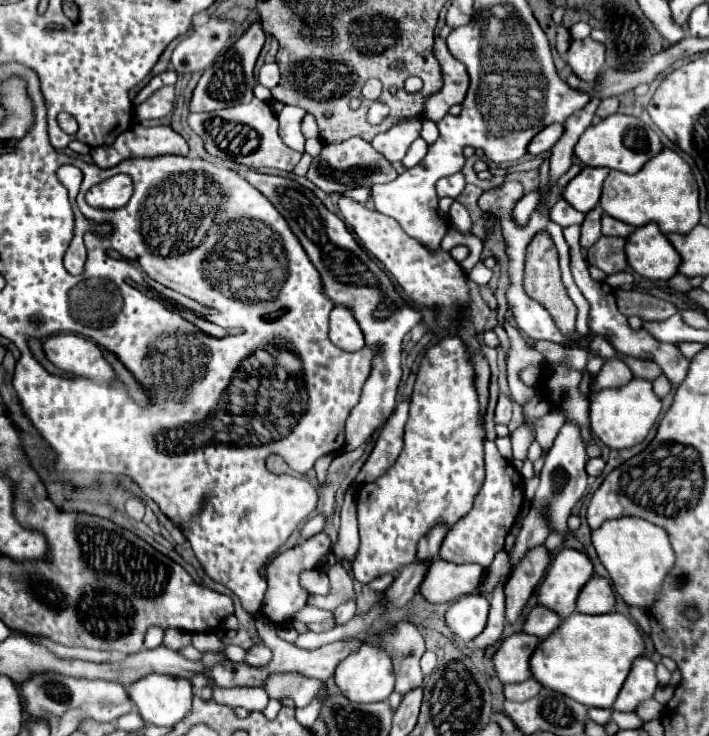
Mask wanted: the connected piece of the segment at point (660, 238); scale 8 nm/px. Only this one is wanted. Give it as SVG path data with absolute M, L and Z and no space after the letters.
M654 222L636 228L636 232L626 238L626 256L634 272L654 282L670 280L682 262L680 254Z

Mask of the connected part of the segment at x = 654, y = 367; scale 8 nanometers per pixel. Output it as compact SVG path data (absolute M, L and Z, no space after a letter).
M622 356L622 360L628 364L628 368L634 372L636 378L644 378L644 380L652 382L658 376L662 376L662 368L652 360L640 360L640 358L632 358L632 356Z

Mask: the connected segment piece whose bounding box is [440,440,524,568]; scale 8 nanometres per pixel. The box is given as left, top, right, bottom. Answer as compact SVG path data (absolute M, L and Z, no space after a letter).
M486 440L484 446L484 458L486 458L486 480L482 484L482 490L478 492L474 500L472 512L458 522L452 530L448 530L442 546L440 546L440 558L450 560L454 564L466 564L474 562L480 566L490 566L496 552L504 548L504 538L508 536L510 528L514 526L522 500L524 500L524 482L518 470L500 456L494 442Z

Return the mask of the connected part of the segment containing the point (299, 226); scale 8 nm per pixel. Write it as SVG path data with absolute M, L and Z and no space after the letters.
M254 170L246 172L244 176L286 218L292 232L304 246L310 262L320 272L324 294L334 302L334 306L346 306L352 310L358 326L364 332L366 346L376 348L372 372L364 384L362 398L346 420L346 450L354 450L362 446L394 412L396 392L402 378L402 342L412 326L420 322L420 312L400 298L386 272L362 250L362 246L348 232L346 224L336 214L328 212L308 188L290 178L268 176Z

